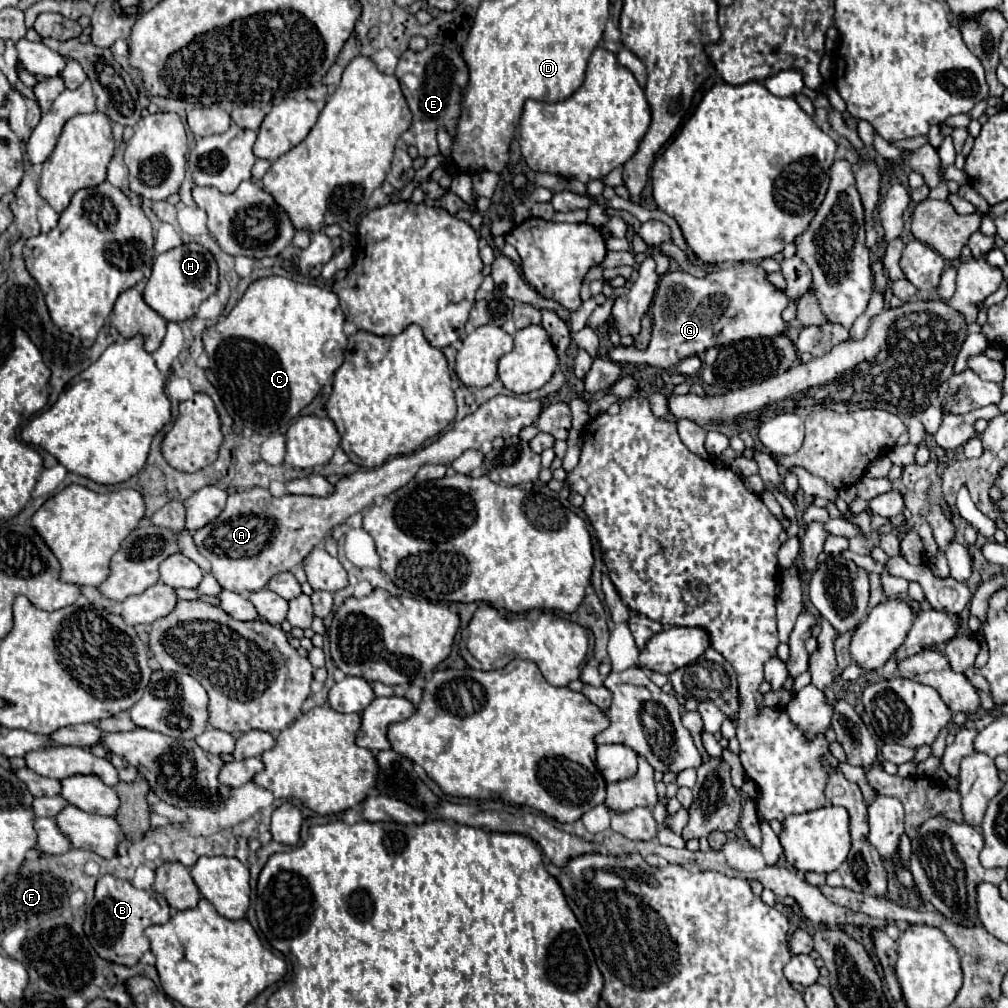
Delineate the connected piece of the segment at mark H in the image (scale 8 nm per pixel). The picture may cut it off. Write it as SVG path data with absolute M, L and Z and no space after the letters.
M185 243L161 253L153 263L153 273L145 283L143 299L165 321L189 321L197 315L201 303L219 287L219 271L215 257L199 243Z

